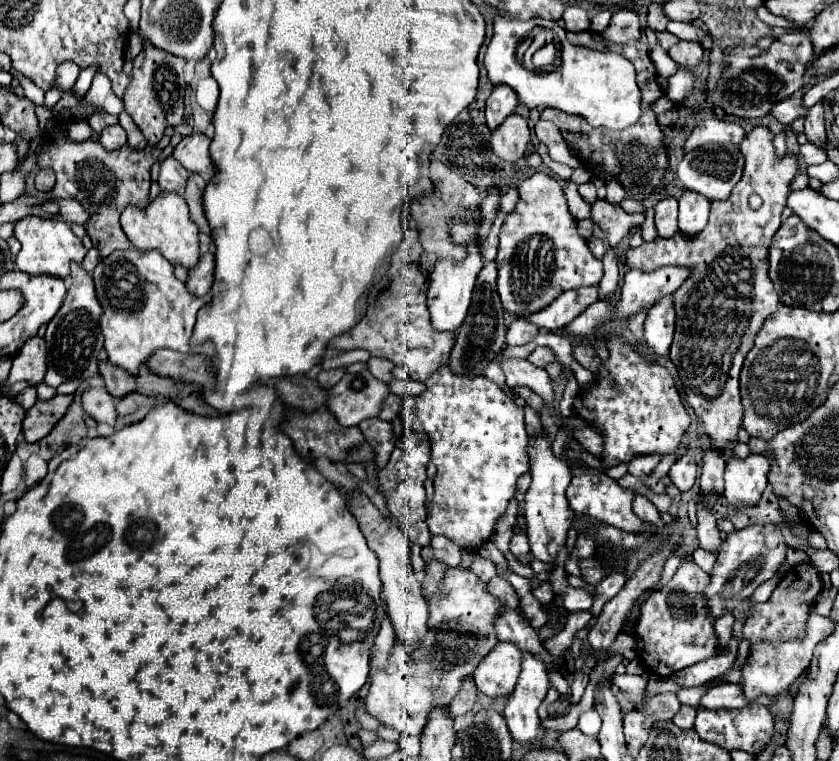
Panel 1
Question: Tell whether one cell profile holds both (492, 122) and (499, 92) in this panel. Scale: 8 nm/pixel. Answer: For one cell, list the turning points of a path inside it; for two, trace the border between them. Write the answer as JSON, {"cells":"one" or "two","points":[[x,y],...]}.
{"cells":"one","points":[[504,112]]}

